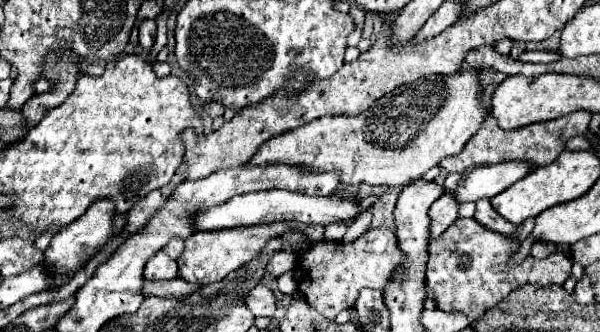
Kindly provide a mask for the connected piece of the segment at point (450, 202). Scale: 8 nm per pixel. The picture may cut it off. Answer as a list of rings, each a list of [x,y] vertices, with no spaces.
[[[445,192],[437,202],[433,202],[433,208],[429,208],[429,218],[431,218],[429,242],[435,240],[439,234],[443,234],[443,230],[451,222],[455,222],[457,208],[459,208],[459,202],[453,198],[451,192]]]

